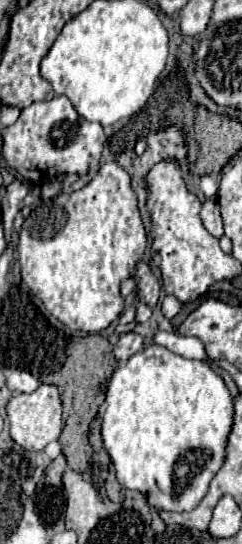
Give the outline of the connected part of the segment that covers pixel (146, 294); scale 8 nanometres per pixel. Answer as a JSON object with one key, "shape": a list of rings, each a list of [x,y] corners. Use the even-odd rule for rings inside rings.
{"shape":[[[145,261],[137,263],[135,279],[139,281],[139,291],[137,291],[139,301],[147,303],[149,307],[155,307],[157,299],[159,299],[159,293],[161,293],[161,287],[159,287],[159,281],[155,279],[155,275],[151,273],[151,269]]]}

